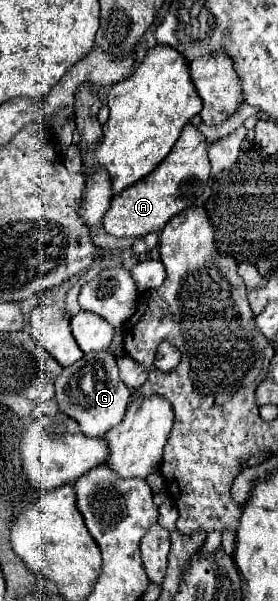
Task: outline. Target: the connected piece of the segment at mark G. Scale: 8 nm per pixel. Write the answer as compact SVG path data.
M101 351L101 353L87 353L83 355L81 361L63 369L63 373L57 377L55 383L55 401L59 405L59 411L75 419L85 435L101 439L109 429L121 423L127 405L131 401L131 391L119 379L115 357L109 355L107 351Z

